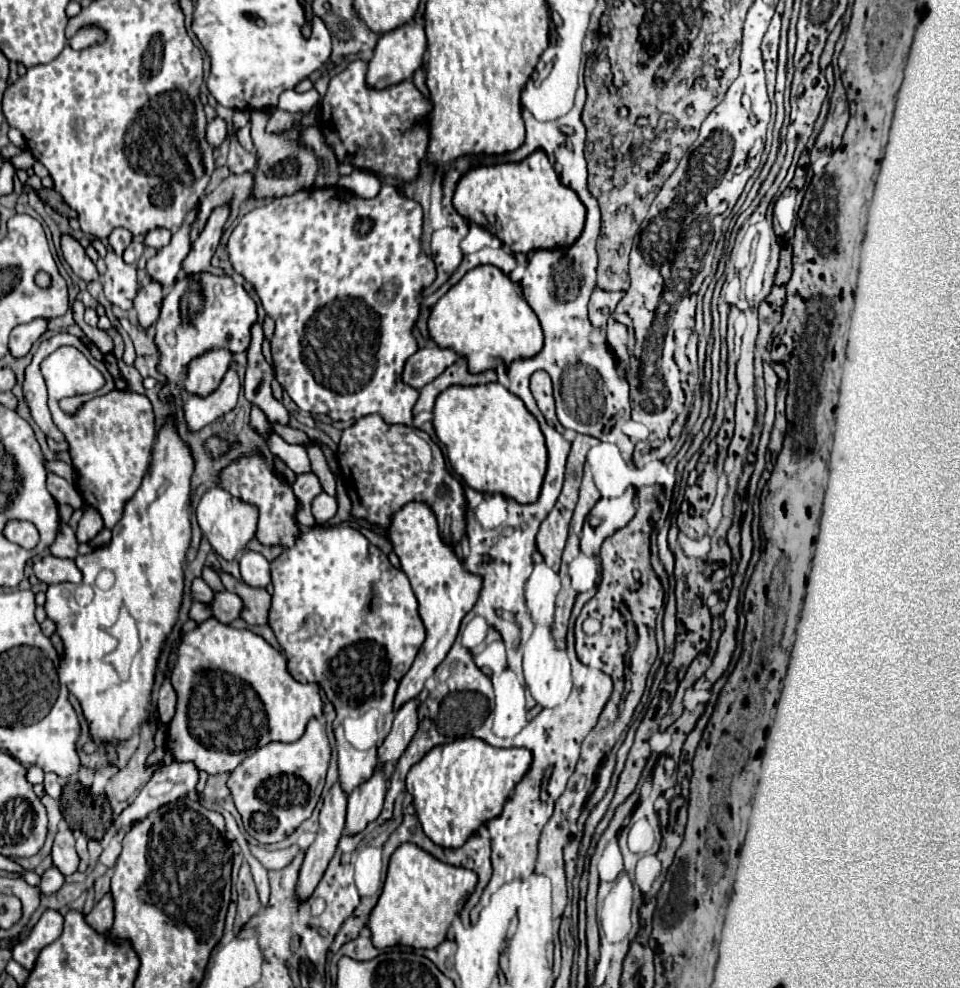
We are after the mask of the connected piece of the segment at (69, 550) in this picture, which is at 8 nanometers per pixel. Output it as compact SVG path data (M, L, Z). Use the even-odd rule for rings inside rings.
M61 524L57 540L51 546L51 554L73 560L73 558L77 558L77 546L79 546L79 542L75 538L75 532L69 528L69 524Z

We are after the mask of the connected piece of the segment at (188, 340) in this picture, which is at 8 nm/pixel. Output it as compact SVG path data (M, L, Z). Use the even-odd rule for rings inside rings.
M205 272L205 274L183 278L181 284L177 282L173 290L165 296L161 316L155 324L155 344L161 352L159 372L165 374L167 378L161 398L179 396L181 392L179 378L181 374L185 374L187 362L191 362L191 358L197 358L199 354L213 348L227 348L233 354L247 350L251 342L251 326L255 322L257 322L255 300L245 292L241 284L235 284L229 276L213 276ZM171 304L175 304L175 308L171 308ZM177 304L181 304L181 308ZM181 312L185 318L193 316L193 320L183 320Z

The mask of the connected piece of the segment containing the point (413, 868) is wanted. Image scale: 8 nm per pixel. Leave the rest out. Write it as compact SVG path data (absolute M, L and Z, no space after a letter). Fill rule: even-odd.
M411 842L397 846L397 850L391 854L391 860L389 860L389 870L387 870L387 878L385 878L381 896L369 916L373 946L375 948L387 948L387 946L397 946L397 944L413 946L413 948L439 946L445 940L451 920L463 908L471 890L475 890L475 872L473 870L445 864Z

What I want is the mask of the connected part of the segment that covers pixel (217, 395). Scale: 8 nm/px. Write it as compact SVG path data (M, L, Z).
M227 370L221 384L207 396L189 394L183 402L183 418L187 422L189 432L197 432L203 426L215 422L219 416L231 412L237 404L239 396L239 378L233 370Z

